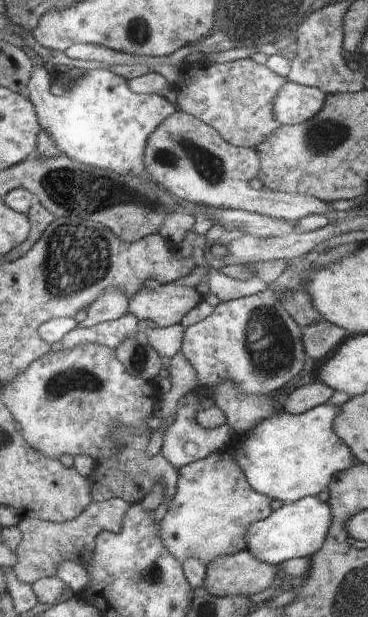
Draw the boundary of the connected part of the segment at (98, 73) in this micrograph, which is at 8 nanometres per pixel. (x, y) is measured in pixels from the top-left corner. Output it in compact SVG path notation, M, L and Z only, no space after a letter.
M35 62L31 64L31 68L33 68L33 72L31 72L25 94L35 106L41 129L45 130L47 134L51 134L49 138L55 142L55 146L64 156L81 162L81 164L104 167L113 170L113 172L119 172L121 175L135 174L135 176L141 176L141 178L147 178L147 180L154 182L153 178L145 172L143 152L145 152L145 144L147 144L149 134L163 120L177 111L172 102L161 96L136 94L129 87L127 78L103 68L93 68L93 70L83 72L79 78L75 78L69 84L69 88L65 89L61 96L54 96L49 92L51 84L46 68L41 64L36 65Z

